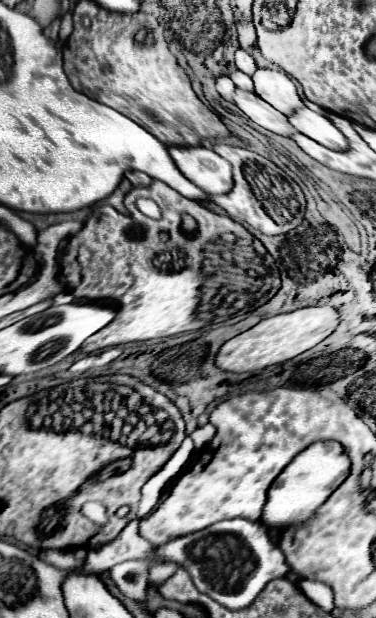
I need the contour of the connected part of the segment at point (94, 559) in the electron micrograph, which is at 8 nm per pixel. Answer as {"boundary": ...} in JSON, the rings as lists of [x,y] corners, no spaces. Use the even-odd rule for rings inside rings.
{"boundary":[[[138,520],[130,522],[114,540],[90,548],[84,564],[84,572],[92,574],[102,574],[110,566],[132,560],[132,558],[146,558],[150,552],[152,544],[140,538],[138,534]]]}

